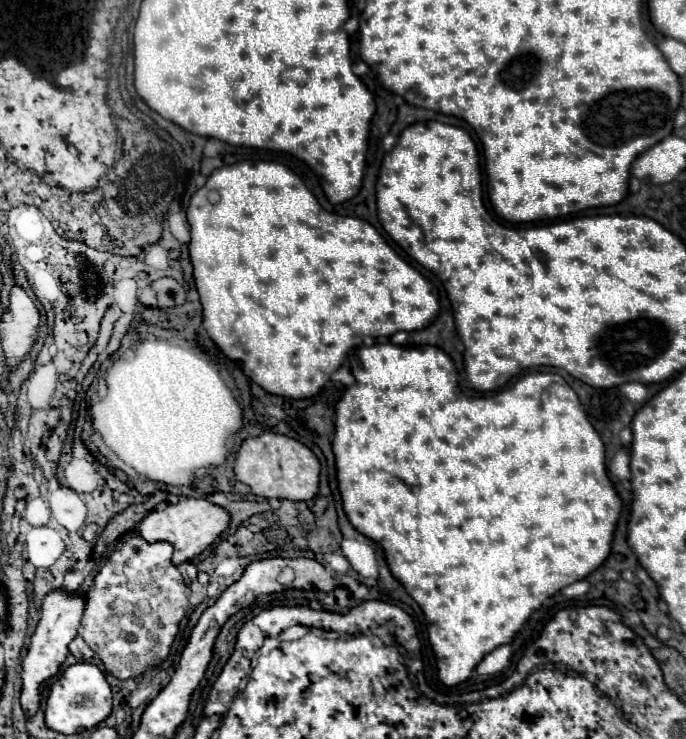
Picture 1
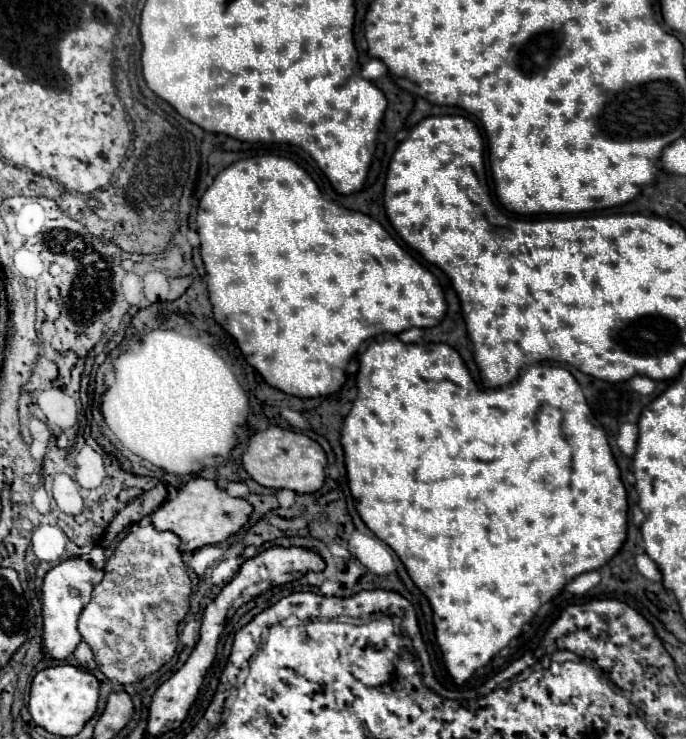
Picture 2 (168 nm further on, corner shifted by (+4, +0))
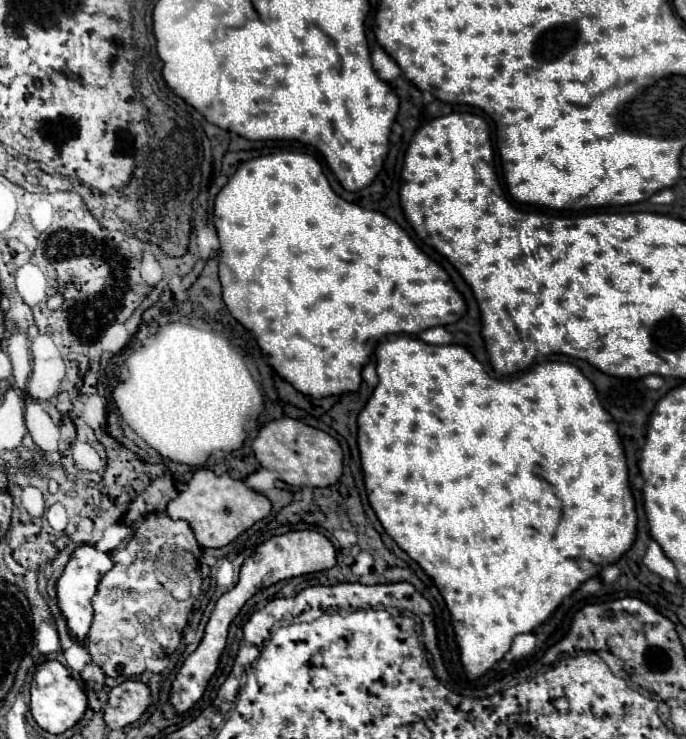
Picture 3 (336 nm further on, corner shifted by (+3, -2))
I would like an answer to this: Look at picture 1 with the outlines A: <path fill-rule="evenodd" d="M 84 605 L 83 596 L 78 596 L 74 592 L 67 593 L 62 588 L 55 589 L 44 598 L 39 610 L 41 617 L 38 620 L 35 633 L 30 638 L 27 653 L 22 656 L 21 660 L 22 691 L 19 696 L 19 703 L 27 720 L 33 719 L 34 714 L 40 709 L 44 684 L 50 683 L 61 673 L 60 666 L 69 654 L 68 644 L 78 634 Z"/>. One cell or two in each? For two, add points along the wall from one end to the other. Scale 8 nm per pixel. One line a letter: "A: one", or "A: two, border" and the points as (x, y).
A: one

